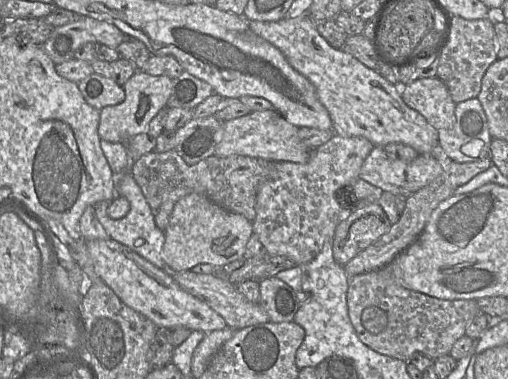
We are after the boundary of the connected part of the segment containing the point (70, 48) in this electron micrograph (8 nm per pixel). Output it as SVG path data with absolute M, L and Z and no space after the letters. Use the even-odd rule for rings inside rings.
M80 17L80 19L74 22L55 27L50 37L41 47L55 65L57 65L74 58L76 50L88 42L103 44L110 48L117 49L123 41L124 36L125 34L113 24L91 17Z

